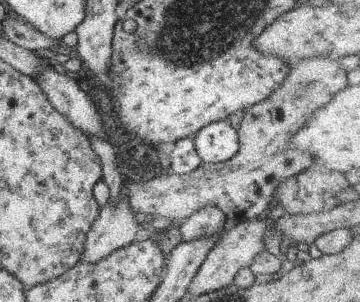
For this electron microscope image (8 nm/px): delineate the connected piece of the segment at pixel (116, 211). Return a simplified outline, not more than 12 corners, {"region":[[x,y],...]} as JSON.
{"region":[[124,186],[87,233],[80,261],[98,263],[135,241]]}

